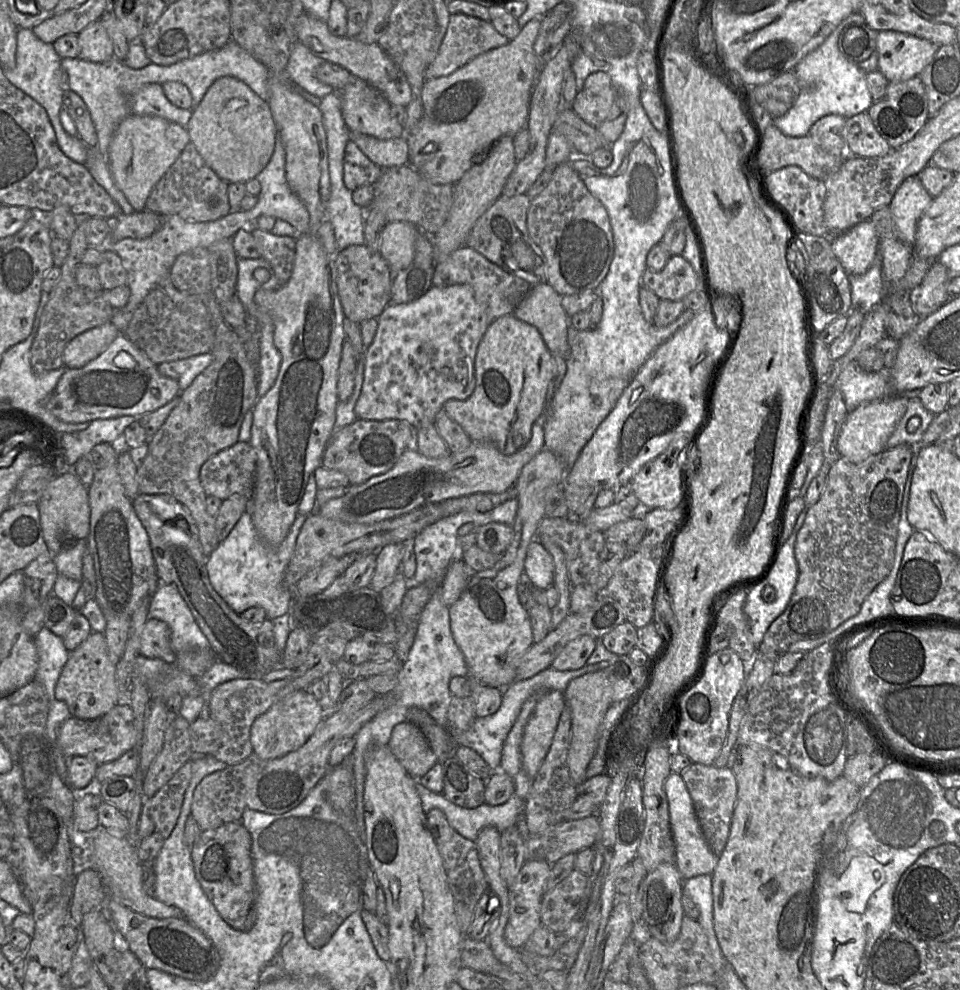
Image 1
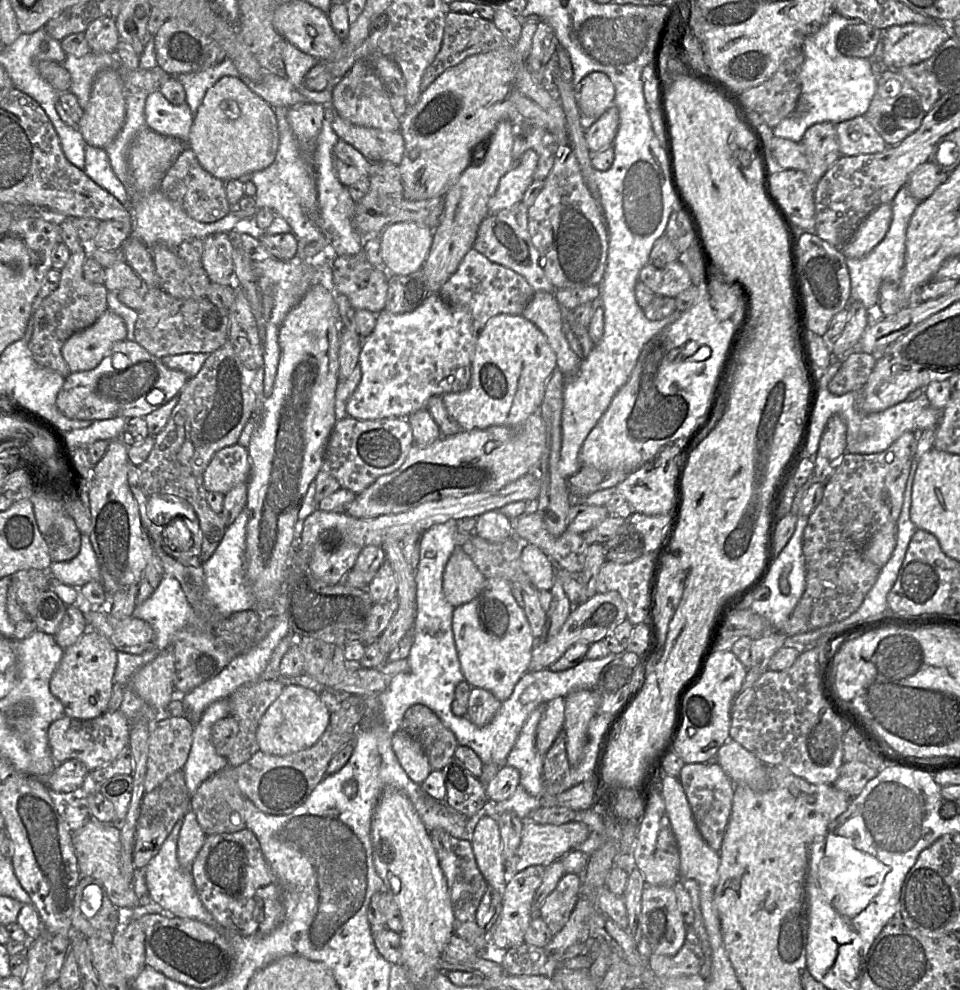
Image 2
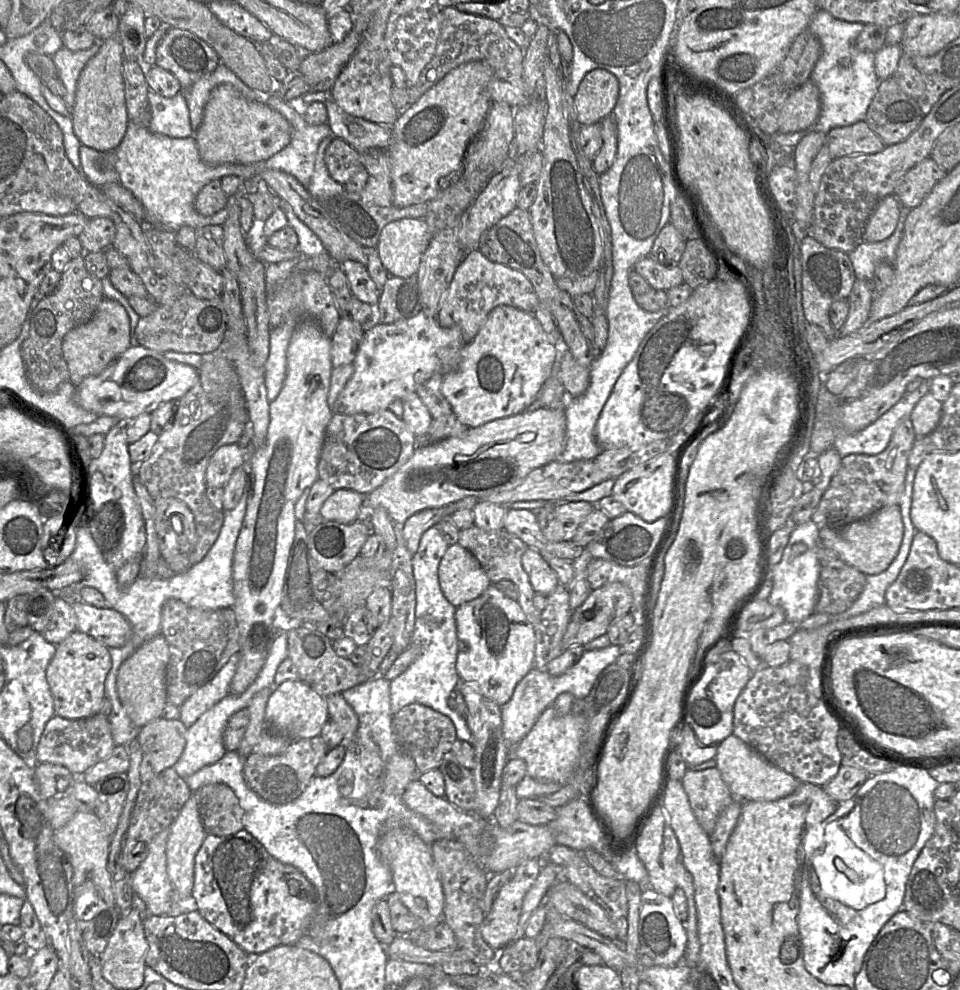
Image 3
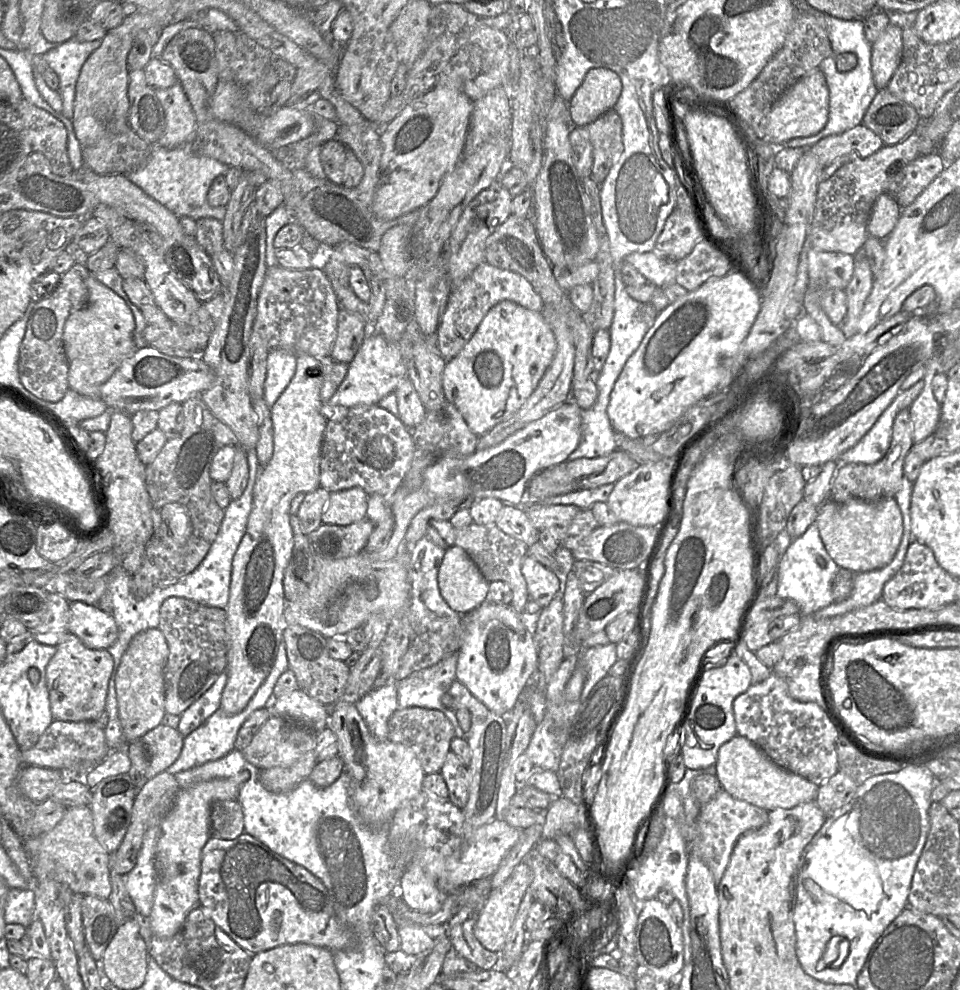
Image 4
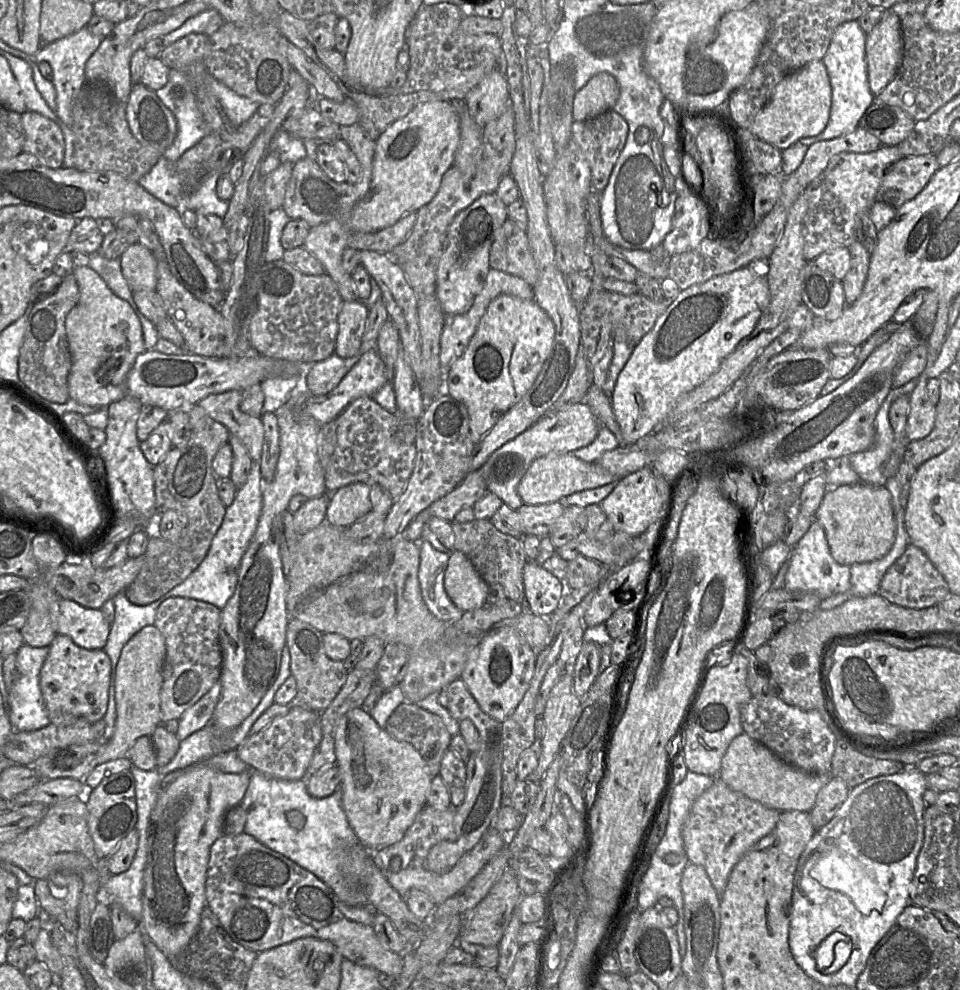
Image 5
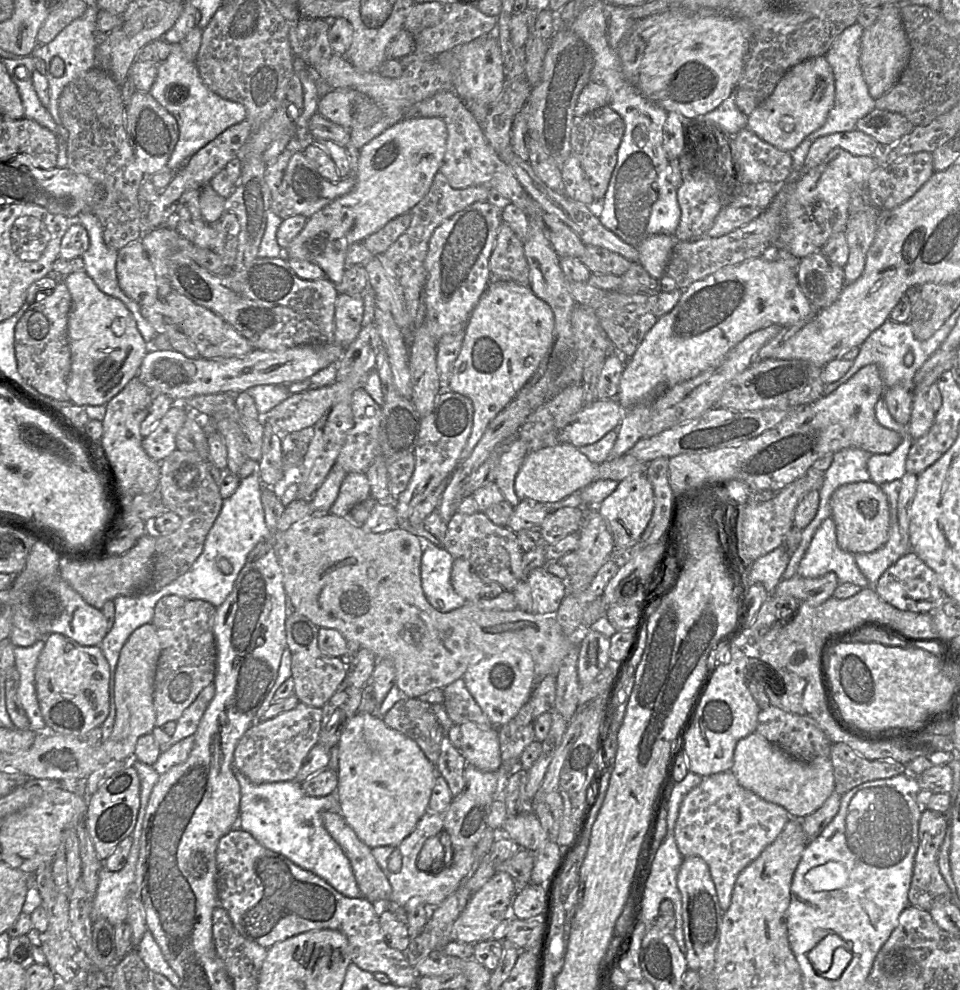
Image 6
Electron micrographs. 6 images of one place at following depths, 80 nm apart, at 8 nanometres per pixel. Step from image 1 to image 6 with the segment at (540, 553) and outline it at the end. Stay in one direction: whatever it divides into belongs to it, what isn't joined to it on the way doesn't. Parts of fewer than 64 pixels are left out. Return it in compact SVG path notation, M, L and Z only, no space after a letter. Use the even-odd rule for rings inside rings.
M537 567L527 575L527 582L531 589L531 613L555 617L566 596L563 580L545 568Z

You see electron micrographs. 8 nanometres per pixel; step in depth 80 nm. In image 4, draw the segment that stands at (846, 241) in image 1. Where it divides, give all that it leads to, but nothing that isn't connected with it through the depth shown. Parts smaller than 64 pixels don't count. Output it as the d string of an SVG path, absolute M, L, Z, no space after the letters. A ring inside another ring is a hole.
M881 194L871 210L868 235L885 240L895 228L901 211L902 207L890 194Z

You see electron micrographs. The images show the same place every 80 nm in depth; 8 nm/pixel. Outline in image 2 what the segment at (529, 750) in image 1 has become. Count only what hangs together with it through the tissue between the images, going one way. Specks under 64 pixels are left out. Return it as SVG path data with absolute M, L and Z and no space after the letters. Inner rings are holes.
M558 696L547 702L537 726L535 746L541 755L545 755L552 746L565 720L565 697Z

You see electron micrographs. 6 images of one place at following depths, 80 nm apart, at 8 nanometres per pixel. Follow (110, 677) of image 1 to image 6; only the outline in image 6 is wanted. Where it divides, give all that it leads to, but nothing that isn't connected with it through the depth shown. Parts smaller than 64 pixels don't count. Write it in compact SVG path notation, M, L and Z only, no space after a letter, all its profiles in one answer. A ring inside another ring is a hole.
M51 633L45 636L45 645L39 655L38 662L36 665L35 686L39 706L47 727L54 730L56 733L75 736L78 738L84 738L86 734L92 729L96 727L101 727L101 725L104 723L105 719L109 714L109 680L110 680L109 663L100 646L82 646L75 642L74 640L72 640L71 638L66 637L59 633Z

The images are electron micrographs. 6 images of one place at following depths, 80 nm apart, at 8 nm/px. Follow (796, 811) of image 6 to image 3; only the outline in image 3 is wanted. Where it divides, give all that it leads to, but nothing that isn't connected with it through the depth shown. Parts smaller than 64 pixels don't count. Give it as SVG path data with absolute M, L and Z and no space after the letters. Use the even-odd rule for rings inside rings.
M731 734L719 745L717 768L731 793L739 800L775 801L792 794L801 781L767 761L755 749Z

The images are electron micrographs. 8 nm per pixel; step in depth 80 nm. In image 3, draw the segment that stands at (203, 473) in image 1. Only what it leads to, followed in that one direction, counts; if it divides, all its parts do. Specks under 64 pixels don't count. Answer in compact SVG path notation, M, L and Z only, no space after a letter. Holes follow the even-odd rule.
M238 443L221 446L208 463L206 469L207 487L224 488L234 470L244 466L245 462L246 454Z

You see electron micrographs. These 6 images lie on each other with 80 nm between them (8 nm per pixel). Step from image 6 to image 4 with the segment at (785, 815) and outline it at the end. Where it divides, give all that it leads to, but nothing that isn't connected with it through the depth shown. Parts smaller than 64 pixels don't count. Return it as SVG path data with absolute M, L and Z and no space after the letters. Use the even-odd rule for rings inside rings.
M723 789L720 790L707 804L701 806L699 815L696 819L697 836L690 846L693 854L700 858L712 872L717 887L729 864L733 848L739 837L750 830L757 830L766 825L768 822L768 813L769 812L763 808L733 798Z

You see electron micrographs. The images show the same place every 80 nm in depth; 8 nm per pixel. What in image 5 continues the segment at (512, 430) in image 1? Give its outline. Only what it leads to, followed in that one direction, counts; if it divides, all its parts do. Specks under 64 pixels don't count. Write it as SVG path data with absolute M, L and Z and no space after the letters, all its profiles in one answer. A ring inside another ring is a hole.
M502 294L491 301L486 312L482 316L478 328L471 338L469 344L463 354L455 359L451 365L445 370L444 375L444 391L456 400L461 401L467 408L469 414L469 427L473 442L477 445L482 437L503 417L532 387L542 366L553 349L555 339L555 325L550 316L537 304L535 300L524 300L512 295Z

